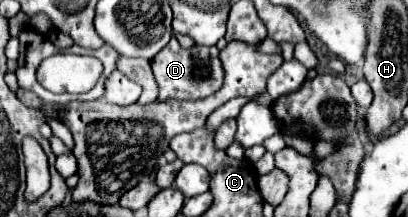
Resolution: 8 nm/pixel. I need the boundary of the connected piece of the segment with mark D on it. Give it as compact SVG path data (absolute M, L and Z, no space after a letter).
M177 38L173 40L151 60L153 76L159 86L159 102L165 100L201 100L215 94L223 86L223 66L219 60L217 46L179 46Z

